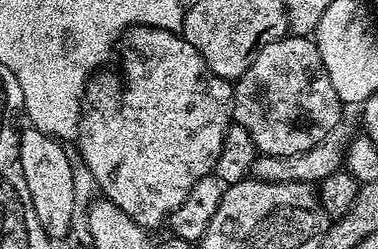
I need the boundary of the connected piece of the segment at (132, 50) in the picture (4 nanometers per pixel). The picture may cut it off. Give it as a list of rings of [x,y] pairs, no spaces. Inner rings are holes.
[[[131,27],[123,39],[123,48],[125,52],[121,55],[121,71],[125,74],[125,84],[122,85],[113,75],[101,75],[105,73],[97,73],[90,78],[89,85],[85,89],[85,97],[83,100],[84,111],[81,117],[81,125],[79,128],[79,148],[80,156],[91,173],[94,174],[95,181],[101,187],[100,194],[104,198],[118,206],[119,209],[127,213],[127,216],[138,223],[139,226],[146,229],[157,227],[165,218],[176,216],[181,210],[182,205],[187,201],[187,197],[191,193],[191,189],[195,189],[202,181],[213,171],[213,166],[217,162],[222,162],[223,152],[227,147],[227,132],[229,124],[234,122],[233,117],[233,88],[234,84],[228,79],[219,77],[215,73],[209,71],[207,61],[203,61],[203,57],[199,57],[199,53],[195,49],[195,45],[191,45],[185,40],[185,36],[167,29],[159,29],[158,27]]]

